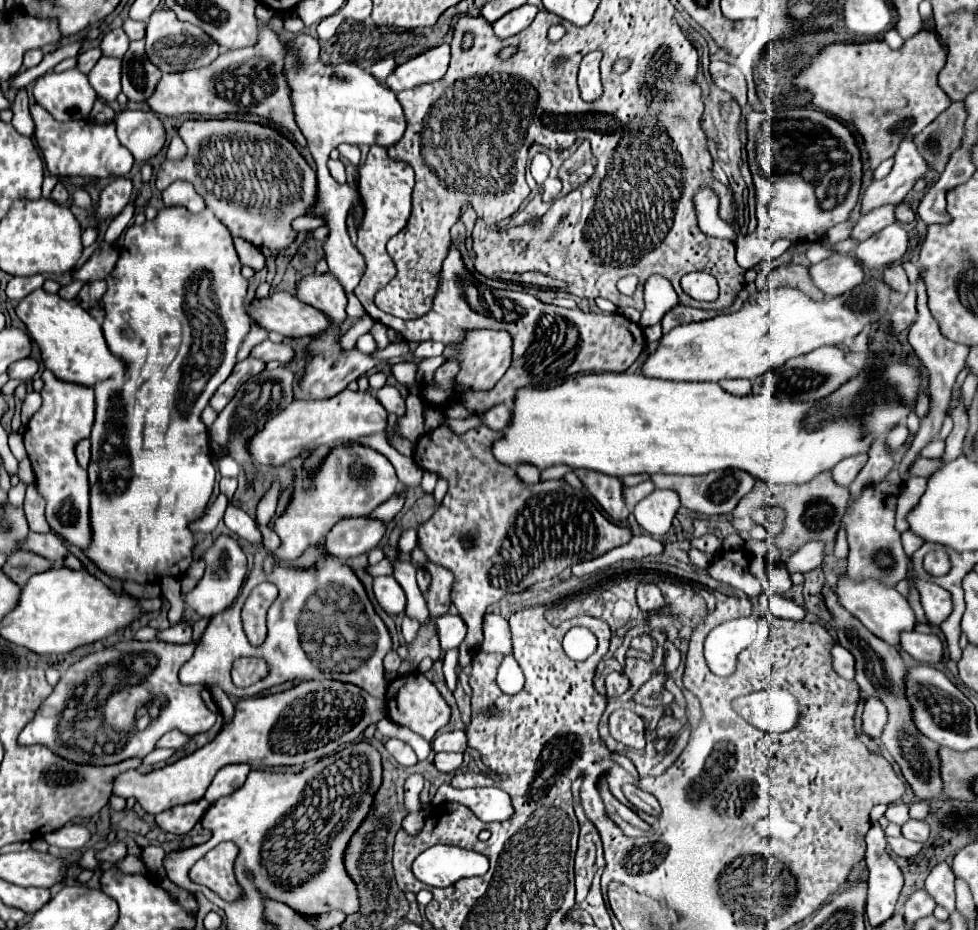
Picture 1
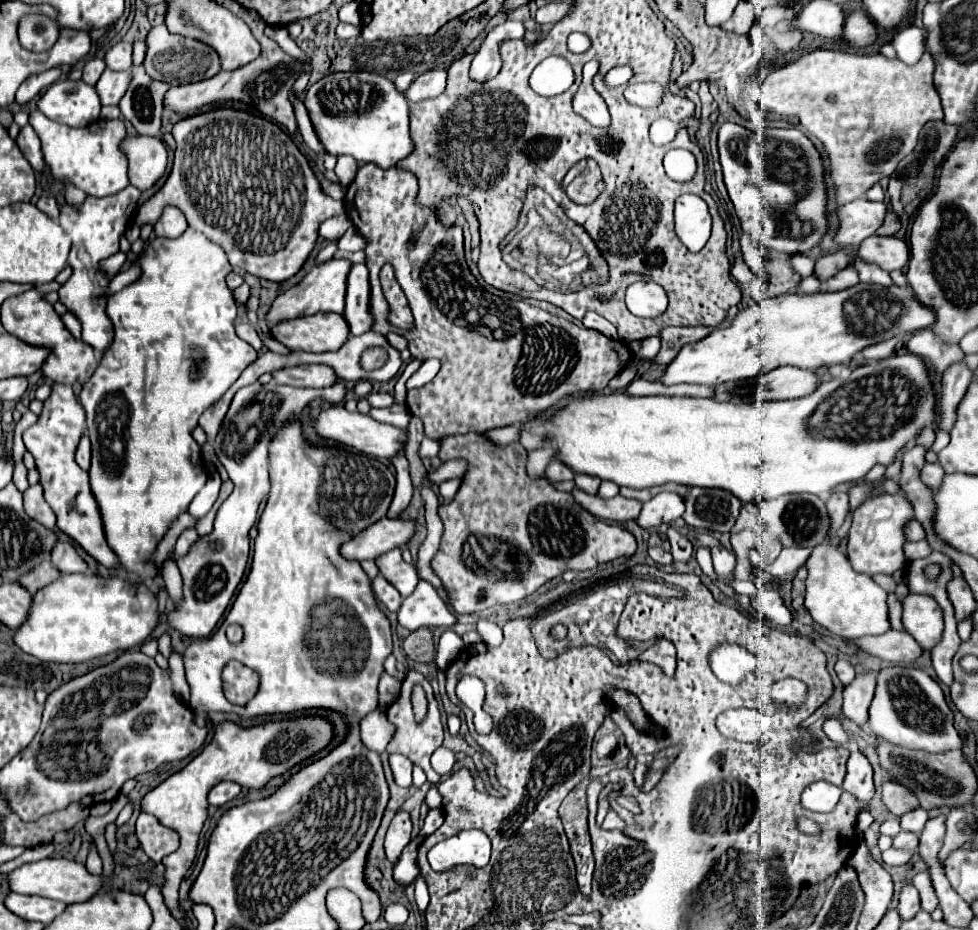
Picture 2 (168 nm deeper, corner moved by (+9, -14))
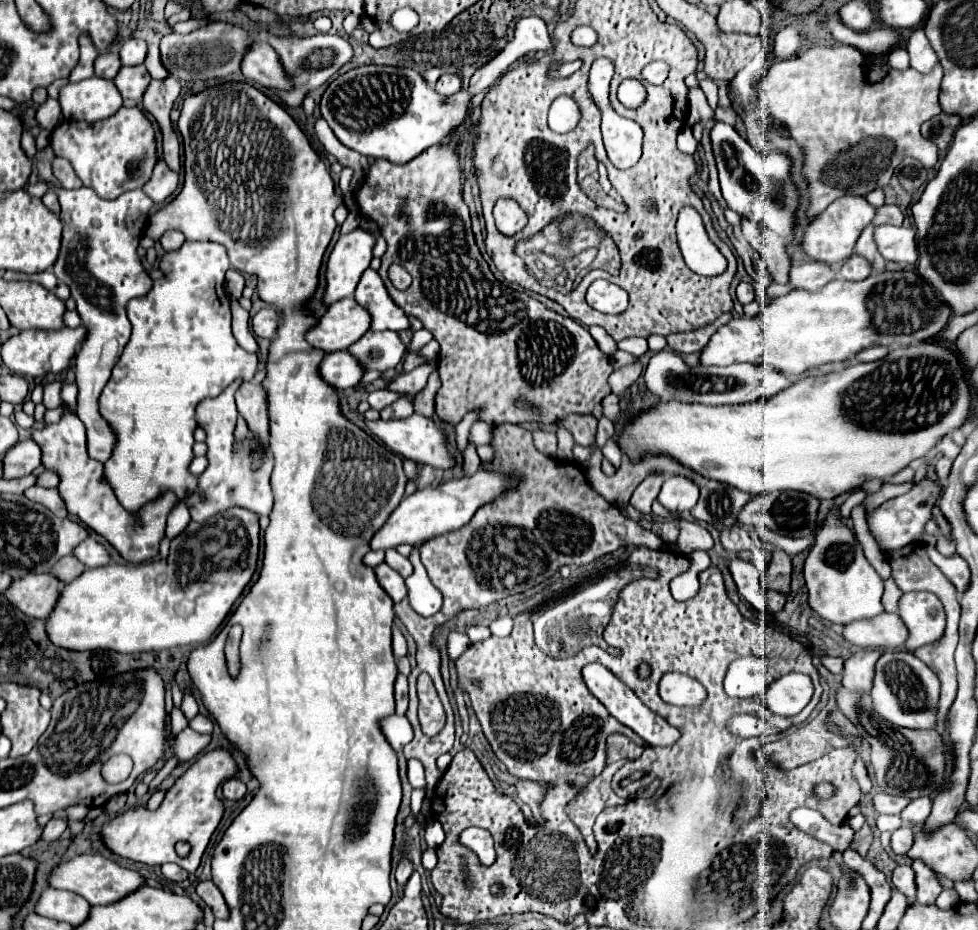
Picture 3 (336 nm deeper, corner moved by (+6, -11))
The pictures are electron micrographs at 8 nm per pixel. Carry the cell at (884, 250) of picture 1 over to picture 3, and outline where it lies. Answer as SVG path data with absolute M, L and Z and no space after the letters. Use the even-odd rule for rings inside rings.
M884 224L876 228L876 244L886 260L898 264L914 264L918 260L916 228Z

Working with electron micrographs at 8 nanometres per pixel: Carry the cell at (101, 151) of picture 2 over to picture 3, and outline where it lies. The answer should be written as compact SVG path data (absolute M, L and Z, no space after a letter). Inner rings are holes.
M138 106L120 108L108 120L94 124L88 124L84 120L72 124L62 122L52 132L50 146L56 156L70 160L82 184L94 188L104 200L114 200L128 190L142 188L150 180L152 170L158 162L154 126Z

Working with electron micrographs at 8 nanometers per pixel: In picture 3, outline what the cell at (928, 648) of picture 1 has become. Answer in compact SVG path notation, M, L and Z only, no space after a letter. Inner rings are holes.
M882 612L872 620L854 620L852 624L846 624L842 636L846 642L858 648L892 650L904 646L908 638L908 628L898 614Z

